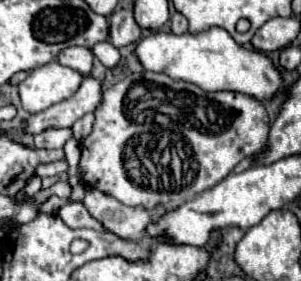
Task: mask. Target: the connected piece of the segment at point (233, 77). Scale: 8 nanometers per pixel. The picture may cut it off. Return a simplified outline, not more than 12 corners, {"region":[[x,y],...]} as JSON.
{"region":[[221,27],[157,31],[137,43],[143,69],[203,91],[263,101],[281,75]]}

